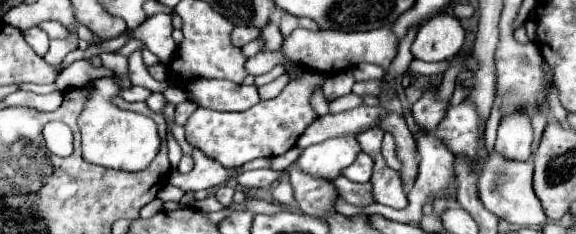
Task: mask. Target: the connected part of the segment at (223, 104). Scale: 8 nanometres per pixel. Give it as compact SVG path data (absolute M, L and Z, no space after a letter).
M195 80L187 84L187 92L181 88L167 88L163 96L171 104L179 104L193 96L199 106L219 112L245 112L259 102L255 86L235 84L229 80Z

